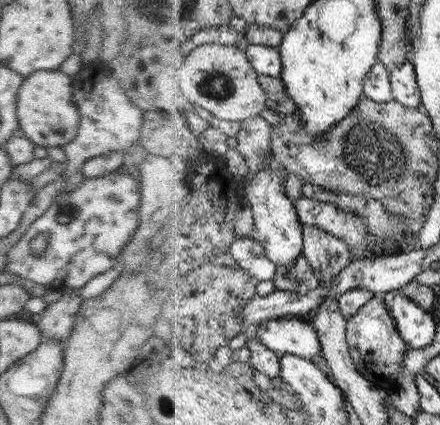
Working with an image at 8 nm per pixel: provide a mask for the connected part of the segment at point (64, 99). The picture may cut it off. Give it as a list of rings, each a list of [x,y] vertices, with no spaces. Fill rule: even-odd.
[[[40,70],[28,76],[17,94],[19,128],[35,145],[62,147],[74,140],[80,122],[78,107],[73,101],[73,78],[64,72]]]

